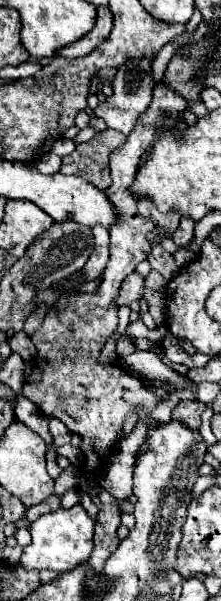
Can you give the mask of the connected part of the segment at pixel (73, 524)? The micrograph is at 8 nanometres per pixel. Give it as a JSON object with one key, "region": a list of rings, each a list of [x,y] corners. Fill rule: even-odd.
{"region":[[[74,504],[70,510],[56,510],[50,514],[40,516],[36,522],[30,524],[32,542],[24,548],[20,564],[24,570],[54,570],[66,572],[84,564],[92,552],[92,536],[94,536],[94,520],[86,514],[80,504]]]}

